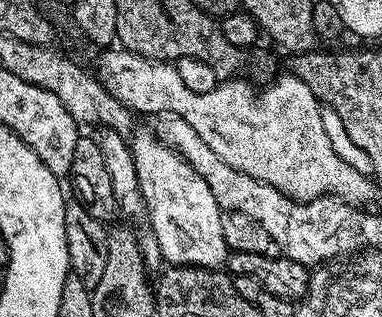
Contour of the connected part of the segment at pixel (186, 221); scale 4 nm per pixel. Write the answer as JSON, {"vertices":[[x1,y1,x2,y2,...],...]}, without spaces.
{"vertices":[[133,141,131,150,139,196,145,200,149,227,159,243,162,258,173,267,220,270,227,261,221,222,223,210,207,183,177,153,160,143]]}

